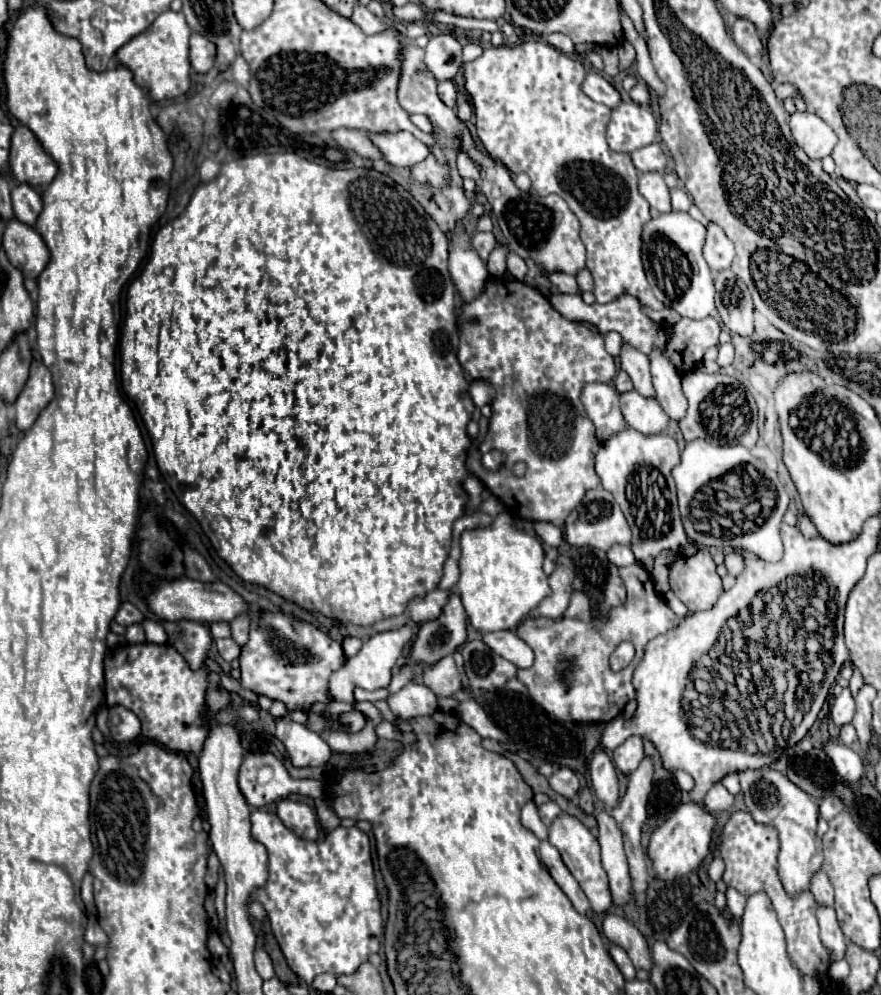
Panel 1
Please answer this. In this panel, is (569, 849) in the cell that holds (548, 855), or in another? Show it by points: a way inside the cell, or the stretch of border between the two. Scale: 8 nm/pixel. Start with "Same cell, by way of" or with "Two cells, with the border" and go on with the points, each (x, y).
Two cells, with the border (547, 840), (558, 849), (564, 865), (566, 865), (570, 873), (580, 884), (582, 891), (588, 897), (591, 911)

